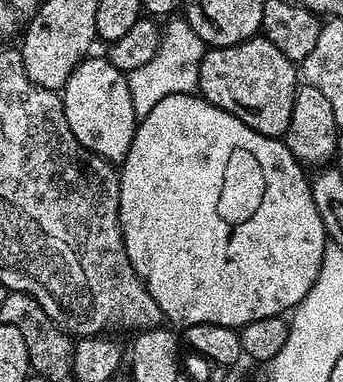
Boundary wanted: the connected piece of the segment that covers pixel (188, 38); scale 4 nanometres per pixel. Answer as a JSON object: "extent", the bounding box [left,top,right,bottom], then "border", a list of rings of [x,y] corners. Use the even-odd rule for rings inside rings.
{"extent":[127,16,205,119],"border":[[[176,16],[165,22],[168,23],[163,23],[154,60],[142,64],[142,68],[127,71],[130,100],[134,100],[137,119],[144,118],[150,112],[150,108],[158,104],[158,100],[166,100],[166,96],[175,94],[191,94],[200,84],[200,65],[204,59],[205,42],[183,17]]]}

